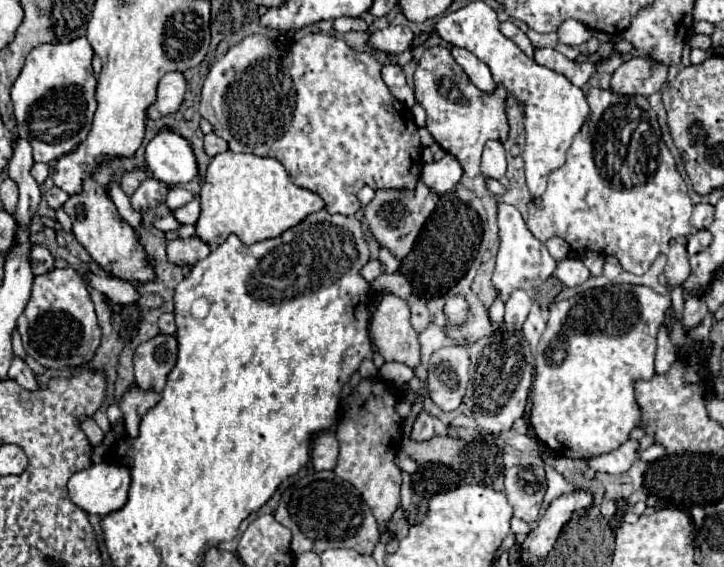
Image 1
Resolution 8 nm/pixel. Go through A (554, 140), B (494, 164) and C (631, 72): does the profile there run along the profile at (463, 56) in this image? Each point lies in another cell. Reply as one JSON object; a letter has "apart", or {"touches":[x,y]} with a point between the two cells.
{"A":{"touches":[479,60]},"B":"apart","C":"apart"}

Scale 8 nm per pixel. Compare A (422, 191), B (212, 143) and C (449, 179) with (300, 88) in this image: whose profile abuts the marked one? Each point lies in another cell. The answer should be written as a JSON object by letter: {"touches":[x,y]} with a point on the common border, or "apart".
{"A":{"touches":[400,188]},"B":{"touches":[222,138]},"C":{"touches":[420,170]}}

